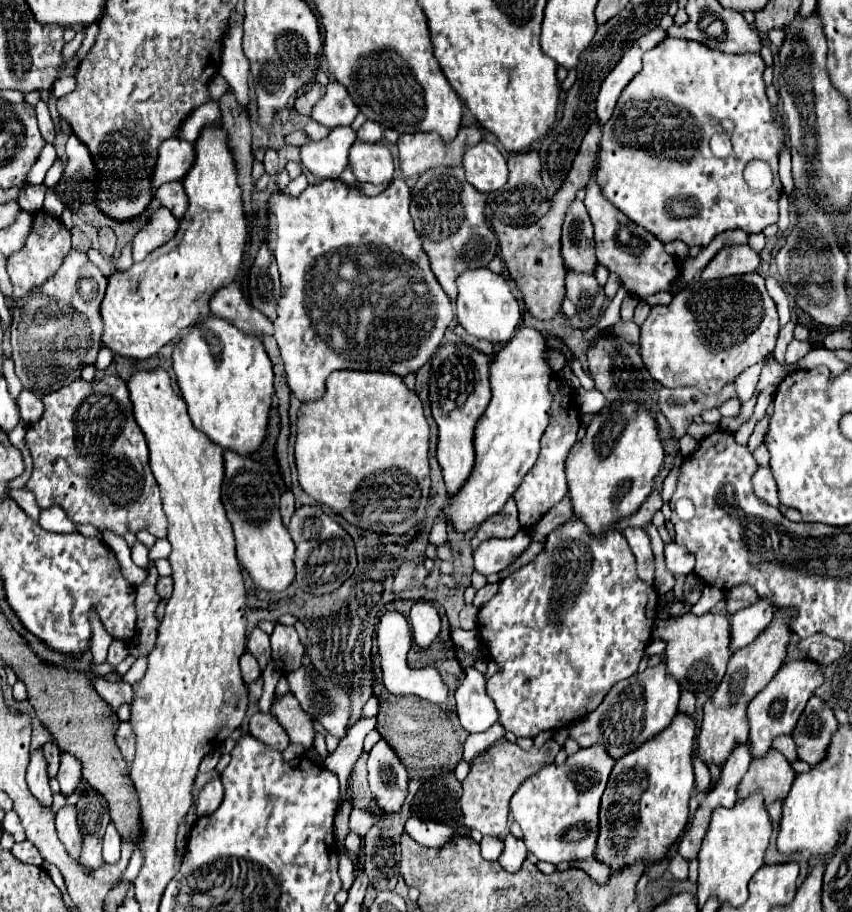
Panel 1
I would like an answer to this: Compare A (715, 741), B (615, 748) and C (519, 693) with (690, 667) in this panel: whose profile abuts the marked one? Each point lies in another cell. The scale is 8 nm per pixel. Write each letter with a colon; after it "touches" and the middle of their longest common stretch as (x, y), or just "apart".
A: touches (724, 674)
B: touches (670, 676)
C: touches (653, 625)

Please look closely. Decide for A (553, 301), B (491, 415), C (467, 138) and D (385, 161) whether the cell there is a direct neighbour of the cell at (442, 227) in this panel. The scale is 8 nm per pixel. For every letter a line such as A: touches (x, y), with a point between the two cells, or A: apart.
A: touches (496, 236)
B: apart
C: touches (440, 166)
D: apart

